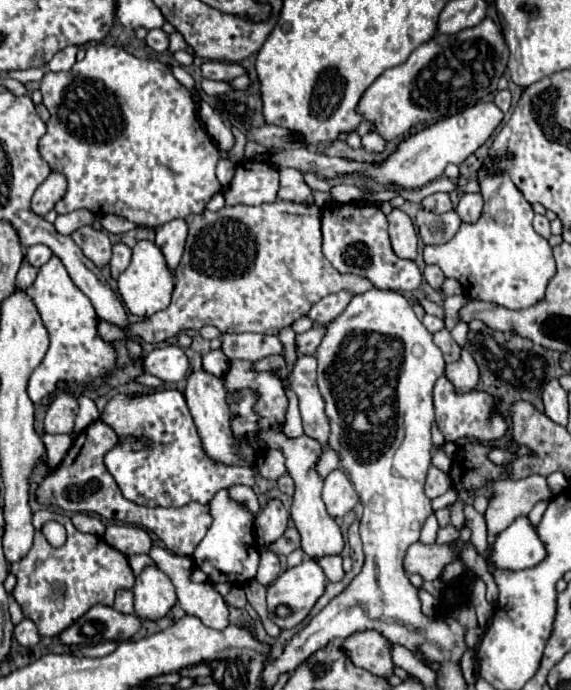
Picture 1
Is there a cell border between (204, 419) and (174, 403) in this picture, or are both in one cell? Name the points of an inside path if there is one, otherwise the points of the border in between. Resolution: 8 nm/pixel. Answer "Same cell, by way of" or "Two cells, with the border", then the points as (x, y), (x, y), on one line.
Two cells, with the border (183, 392), (187, 406), (191, 411), (191, 416), (195, 421), (197, 432), (201, 437), (204, 451), (213, 460), (218, 460), (220, 463), (255, 466)

